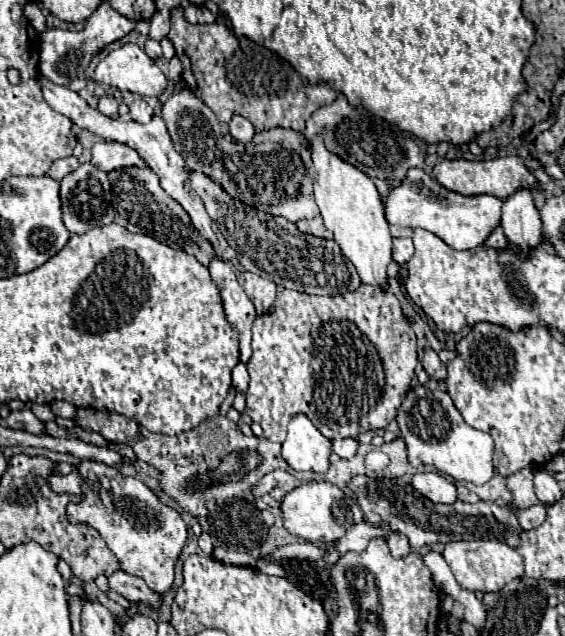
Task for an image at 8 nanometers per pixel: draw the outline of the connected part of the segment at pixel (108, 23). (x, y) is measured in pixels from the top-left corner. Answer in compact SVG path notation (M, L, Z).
M101 2L99 8L93 12L93 16L87 20L85 28L81 32L71 32L71 30L57 30L57 28L47 28L41 32L41 62L39 62L39 72L45 74L53 84L59 86L69 86L73 78L81 74L81 66L89 66L91 56L105 48L107 44L123 38L135 28L135 22L121 16L115 12L107 2Z

